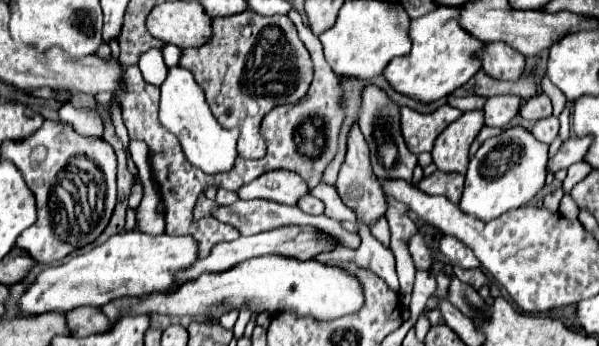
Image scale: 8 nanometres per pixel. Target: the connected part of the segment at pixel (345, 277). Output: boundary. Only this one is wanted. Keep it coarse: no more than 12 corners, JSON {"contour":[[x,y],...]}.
{"contour":[[282,255],[102,307],[122,315],[222,317],[294,309],[336,319],[362,307],[338,267]]}

